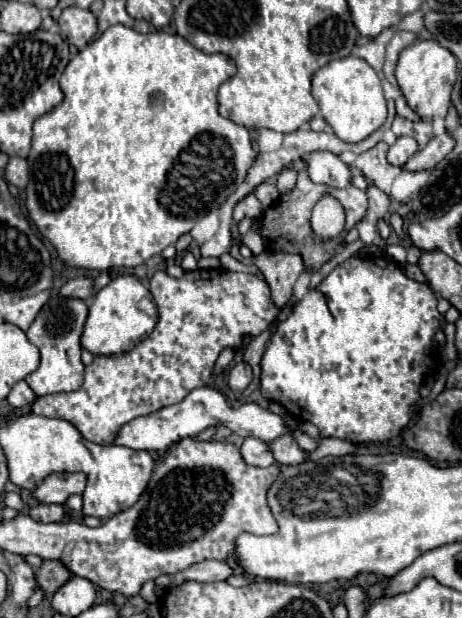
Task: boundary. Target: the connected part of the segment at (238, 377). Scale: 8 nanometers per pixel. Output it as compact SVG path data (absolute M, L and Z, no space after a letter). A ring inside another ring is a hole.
M238 362L228 374L228 386L234 392L244 392L252 382L252 368L246 362Z

